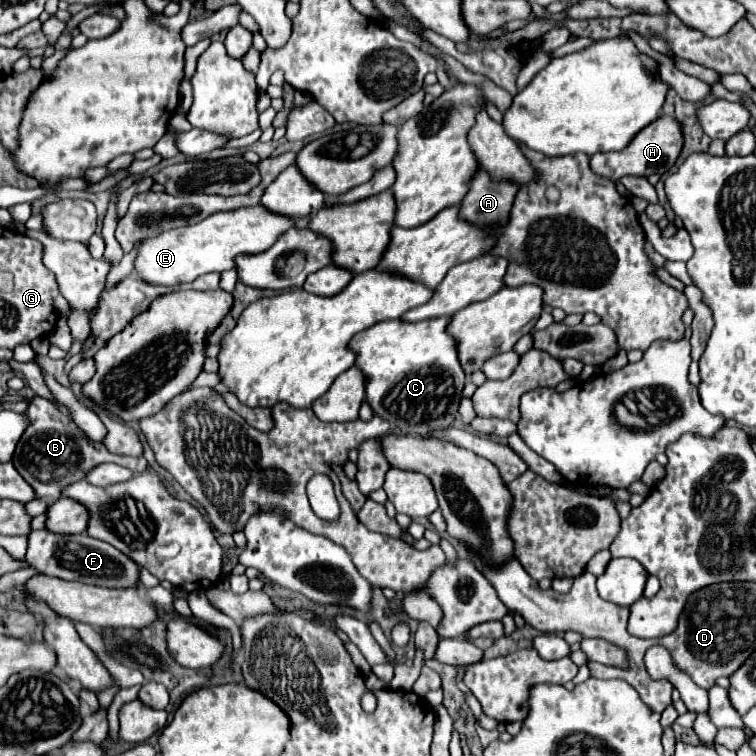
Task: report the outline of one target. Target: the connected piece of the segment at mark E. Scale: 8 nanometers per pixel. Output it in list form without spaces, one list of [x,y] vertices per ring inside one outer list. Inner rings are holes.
[[[249,207],[249,209],[233,209],[213,213],[207,219],[165,231],[153,239],[145,239],[137,243],[135,257],[135,273],[151,285],[175,287],[181,283],[191,283],[197,277],[217,271],[223,273],[233,269],[233,257],[239,253],[261,253],[271,247],[285,229],[291,229],[293,221],[287,217],[279,217],[265,207]]]

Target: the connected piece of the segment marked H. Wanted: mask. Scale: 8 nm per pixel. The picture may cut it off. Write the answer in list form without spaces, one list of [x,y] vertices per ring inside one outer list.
[[[661,115],[659,119],[649,123],[649,127],[643,127],[641,133],[637,133],[623,151],[597,153],[591,157],[589,165],[591,165],[593,173],[607,177],[611,181],[619,181],[625,175],[641,175],[641,177],[649,177],[651,173],[663,175],[675,165],[681,147],[683,147],[683,135],[681,135],[679,123],[671,117]]]

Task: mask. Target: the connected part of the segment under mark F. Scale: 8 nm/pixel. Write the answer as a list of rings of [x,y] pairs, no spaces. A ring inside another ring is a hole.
[[[47,529],[41,531],[31,531],[29,533],[29,549],[25,559],[37,567],[37,571],[53,577],[61,577],[67,581],[81,581],[87,585],[97,585],[97,587],[109,587],[109,589],[135,589],[139,583],[139,571],[141,567],[115,549],[113,545],[93,539],[85,533],[79,535],[57,535]]]

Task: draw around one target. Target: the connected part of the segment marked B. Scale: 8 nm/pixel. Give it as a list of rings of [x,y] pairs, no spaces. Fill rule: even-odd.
[[[31,397],[23,415],[29,419],[29,425],[17,443],[13,465],[21,473],[21,477],[29,481],[29,485],[37,491],[41,499],[47,499],[51,503],[57,501],[61,497],[61,487],[65,487],[65,483],[71,483],[73,479],[83,479],[85,471],[89,471],[97,463],[113,461],[117,465],[131,469],[133,473],[143,473],[147,469],[147,461],[143,457],[113,455],[105,449],[103,443],[89,441],[87,435],[71,419],[59,413],[57,407],[43,397]]]

